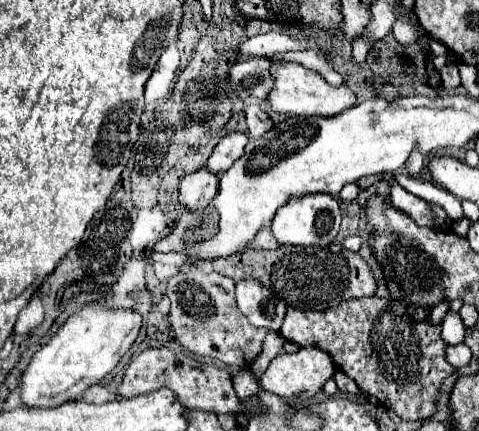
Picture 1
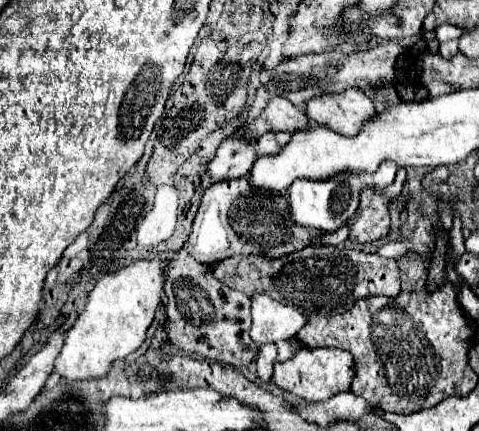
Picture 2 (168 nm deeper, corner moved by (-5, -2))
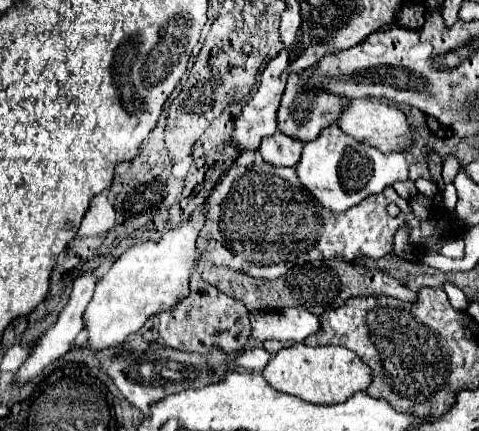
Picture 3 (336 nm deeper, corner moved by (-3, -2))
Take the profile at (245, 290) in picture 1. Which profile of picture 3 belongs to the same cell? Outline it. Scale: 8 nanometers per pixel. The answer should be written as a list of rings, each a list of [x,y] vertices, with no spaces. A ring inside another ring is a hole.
[[[285,308],[281,312],[253,312],[251,314],[251,340],[293,340],[303,342],[307,336],[319,332],[319,316],[301,310]]]

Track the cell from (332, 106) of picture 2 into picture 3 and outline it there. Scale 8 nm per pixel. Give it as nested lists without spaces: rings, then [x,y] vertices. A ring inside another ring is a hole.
[[[351,100],[339,120],[339,126],[345,134],[353,136],[359,142],[365,142],[369,146],[375,146],[377,150],[391,154],[391,152],[405,152],[413,144],[411,126],[407,122],[407,116],[393,104],[385,102],[371,102],[371,100]]]

